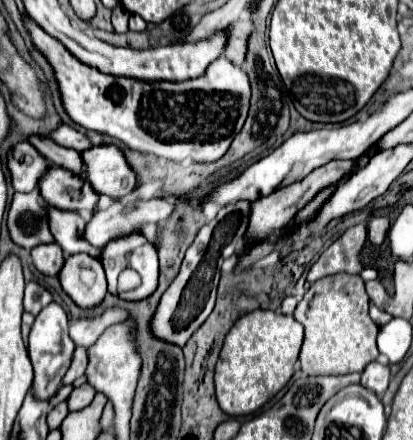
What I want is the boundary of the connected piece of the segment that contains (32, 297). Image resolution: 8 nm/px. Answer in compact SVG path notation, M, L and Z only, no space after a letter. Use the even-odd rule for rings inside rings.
M29 282L25 286L25 298L23 298L23 306L27 312L31 312L33 316L37 316L41 312L41 308L45 308L47 304L51 304L51 294L39 286L37 282Z

